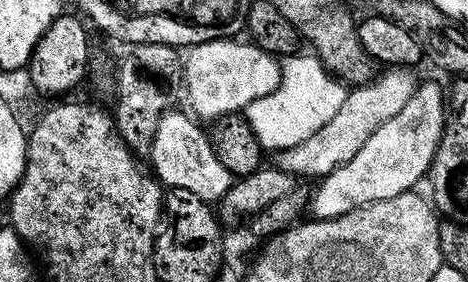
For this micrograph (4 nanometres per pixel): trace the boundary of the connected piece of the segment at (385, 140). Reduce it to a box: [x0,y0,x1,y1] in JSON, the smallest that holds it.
[309,81,447,219]

